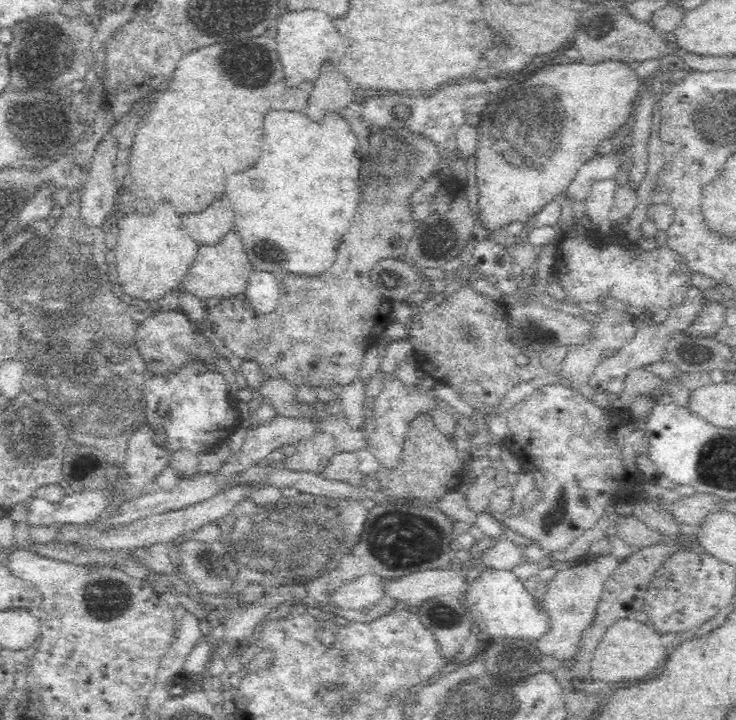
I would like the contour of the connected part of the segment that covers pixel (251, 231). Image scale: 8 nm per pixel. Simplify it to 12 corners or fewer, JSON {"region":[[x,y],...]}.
{"region":[[336,112],[264,114],[226,178],[256,270],[330,266],[362,200]]}

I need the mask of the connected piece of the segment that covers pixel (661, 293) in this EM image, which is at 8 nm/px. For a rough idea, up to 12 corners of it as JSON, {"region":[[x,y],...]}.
{"region":[[575,231],[556,254],[566,300],[605,295],[672,308],[690,268],[662,245],[596,244]]}

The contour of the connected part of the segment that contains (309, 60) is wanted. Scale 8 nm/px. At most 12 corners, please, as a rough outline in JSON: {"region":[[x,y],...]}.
{"region":[[306,8],[276,18],[286,76],[314,80],[328,58],[326,12]]}

